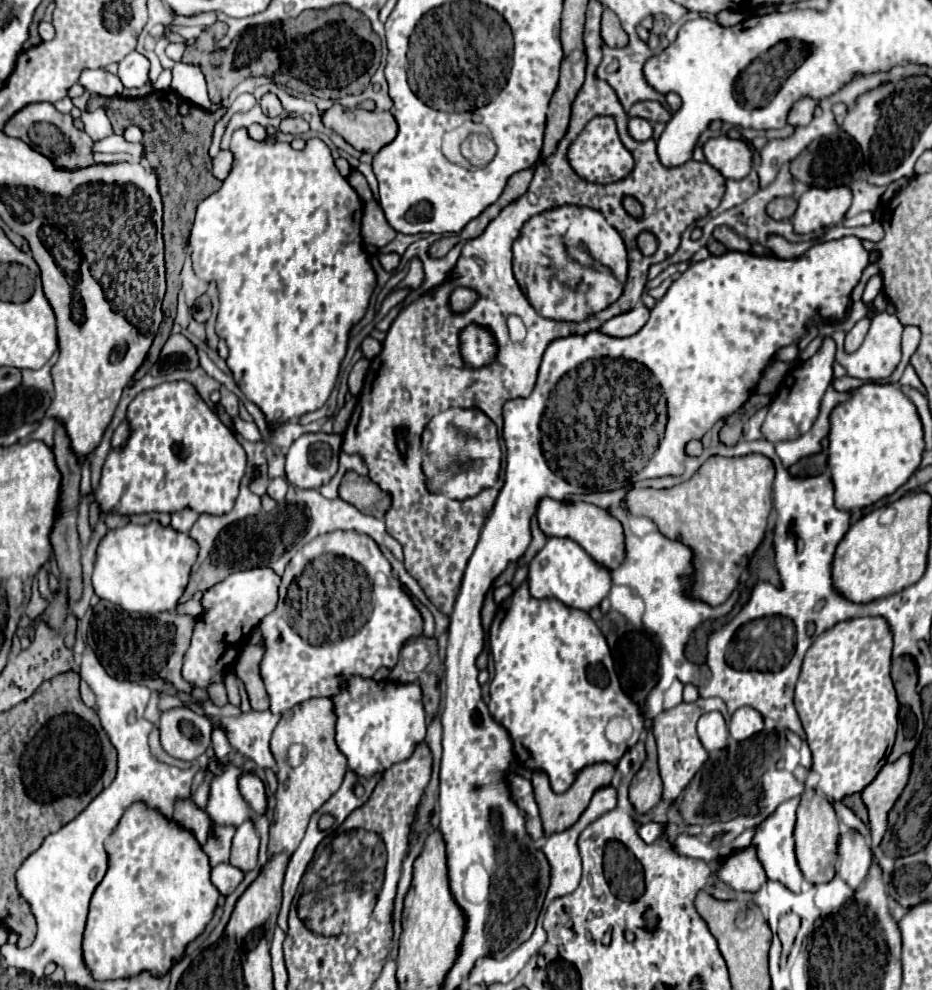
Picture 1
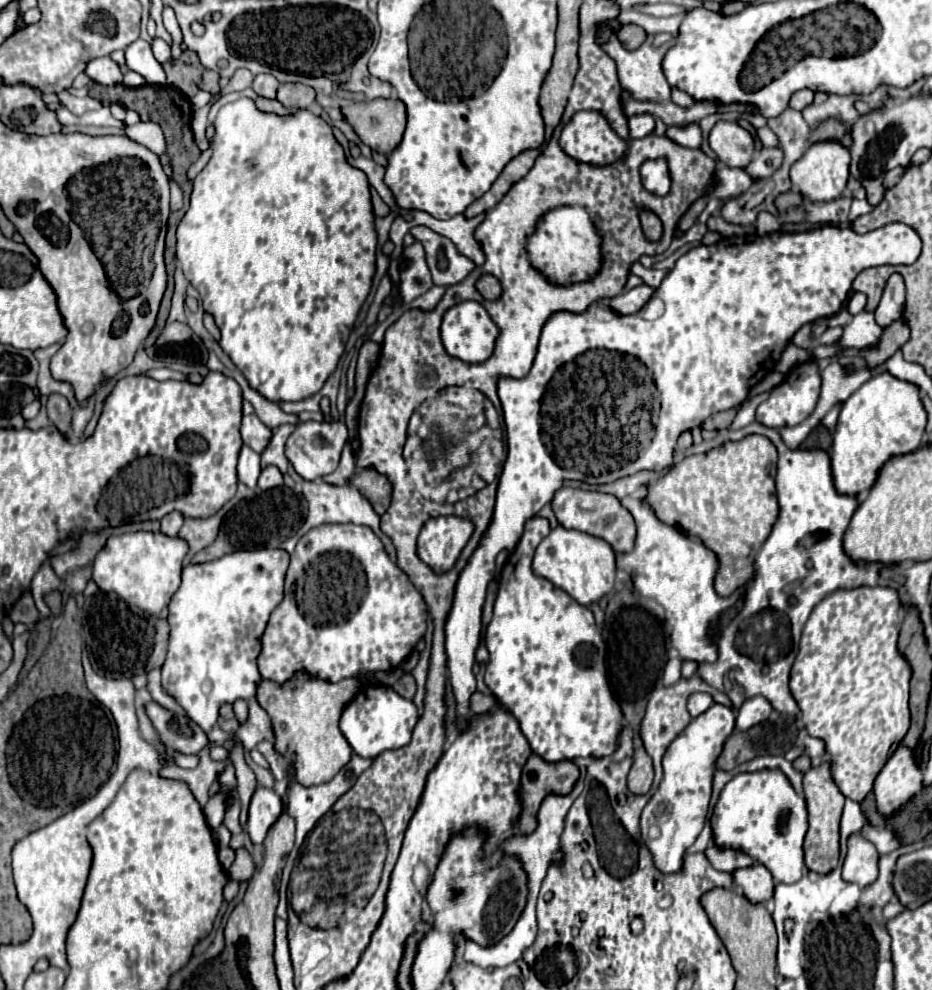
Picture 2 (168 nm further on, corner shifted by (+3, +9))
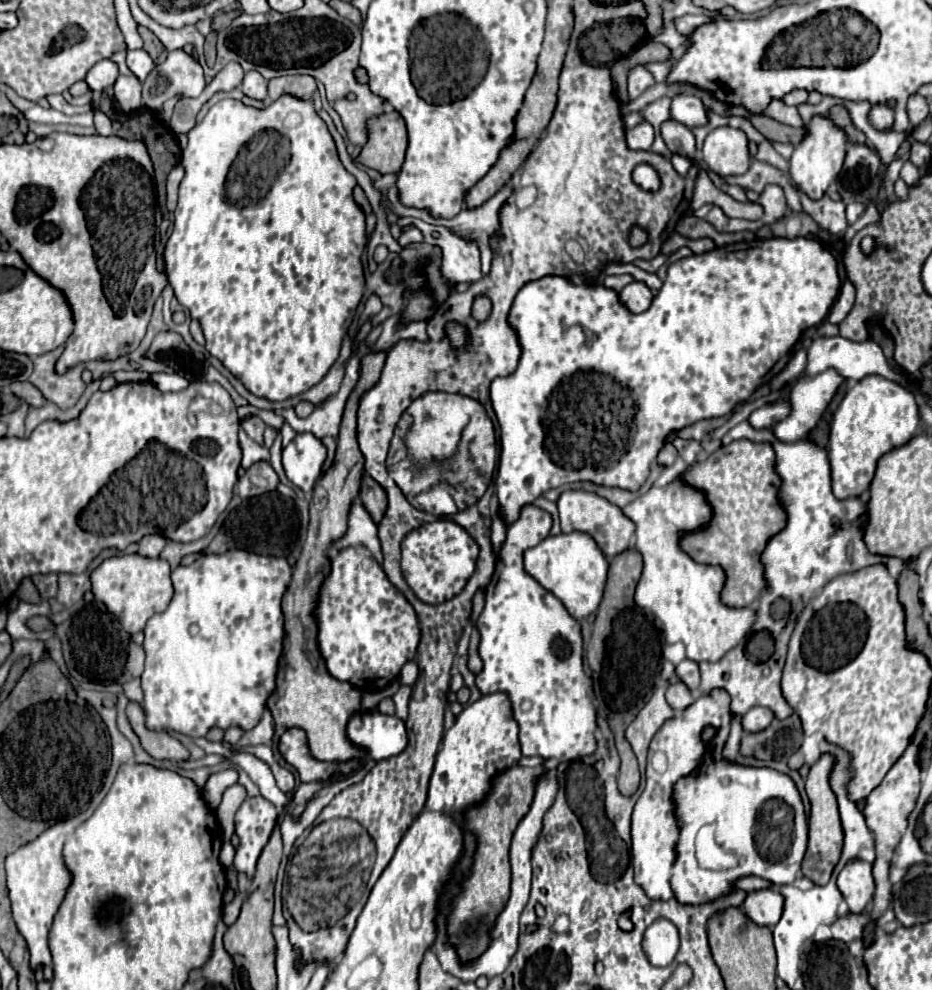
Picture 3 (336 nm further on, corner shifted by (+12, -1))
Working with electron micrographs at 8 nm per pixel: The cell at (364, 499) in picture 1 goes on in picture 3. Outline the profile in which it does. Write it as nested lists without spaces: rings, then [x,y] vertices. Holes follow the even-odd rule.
[[[364,474],[362,478],[362,488],[360,488],[360,500],[362,504],[366,506],[366,510],[370,512],[372,520],[374,522],[380,522],[384,512],[386,512],[386,506],[388,506],[388,498],[386,498],[386,492],[384,488],[368,474]]]

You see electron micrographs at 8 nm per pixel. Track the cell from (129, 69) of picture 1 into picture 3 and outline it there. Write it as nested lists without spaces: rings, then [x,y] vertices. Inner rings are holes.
[[[128,50],[128,68],[140,78],[144,80],[152,70],[154,70],[154,60],[150,58],[150,54],[146,50]]]

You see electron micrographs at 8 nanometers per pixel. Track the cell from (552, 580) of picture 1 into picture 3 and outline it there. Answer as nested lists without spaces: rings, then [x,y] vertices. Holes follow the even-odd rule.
[[[570,532],[544,538],[524,554],[524,568],[540,586],[552,592],[566,606],[572,618],[580,620],[598,610],[608,578],[608,560],[590,534]]]

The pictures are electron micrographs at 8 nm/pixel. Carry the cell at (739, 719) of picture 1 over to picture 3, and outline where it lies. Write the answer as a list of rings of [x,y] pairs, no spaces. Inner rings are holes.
[[[754,706],[754,708],[742,718],[742,724],[744,724],[744,730],[746,730],[746,732],[760,732],[760,730],[768,728],[774,718],[776,718],[776,716],[774,716],[774,712],[770,712],[770,708]]]

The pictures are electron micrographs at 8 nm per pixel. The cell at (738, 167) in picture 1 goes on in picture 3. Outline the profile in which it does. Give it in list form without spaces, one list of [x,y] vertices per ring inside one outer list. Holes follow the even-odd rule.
[[[730,126],[712,130],[704,140],[702,160],[718,176],[744,174],[750,166],[746,134]]]

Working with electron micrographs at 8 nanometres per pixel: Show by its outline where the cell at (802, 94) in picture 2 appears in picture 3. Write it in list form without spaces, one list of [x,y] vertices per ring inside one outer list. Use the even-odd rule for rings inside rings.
[[[792,90],[792,92],[788,92],[786,96],[784,96],[784,102],[786,104],[794,104],[794,106],[798,106],[798,104],[802,104],[802,102],[806,102],[808,100],[808,92],[806,90]]]

